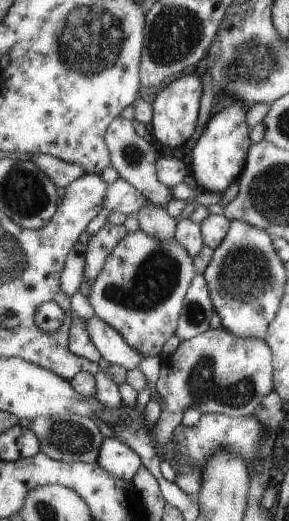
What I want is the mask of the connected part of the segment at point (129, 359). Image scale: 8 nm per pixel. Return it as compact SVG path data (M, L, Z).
M94 314L85 319L85 330L102 359L108 361L109 365L119 365L131 370L144 358L127 344L127 340L115 328Z

